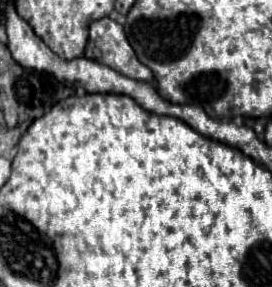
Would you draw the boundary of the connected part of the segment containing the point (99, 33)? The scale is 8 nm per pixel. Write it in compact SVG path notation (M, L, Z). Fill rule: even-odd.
M104 17L90 25L90 43L86 49L90 59L138 81L152 81L152 71L142 65L130 47L120 23Z

